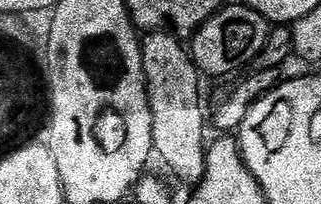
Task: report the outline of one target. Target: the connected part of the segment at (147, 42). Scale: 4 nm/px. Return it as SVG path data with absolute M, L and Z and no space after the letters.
M151 32L142 39L143 71L147 77L147 99L153 116L153 150L183 182L197 184L207 163L207 146L203 142L205 110L199 107L201 71L188 47L172 34Z

